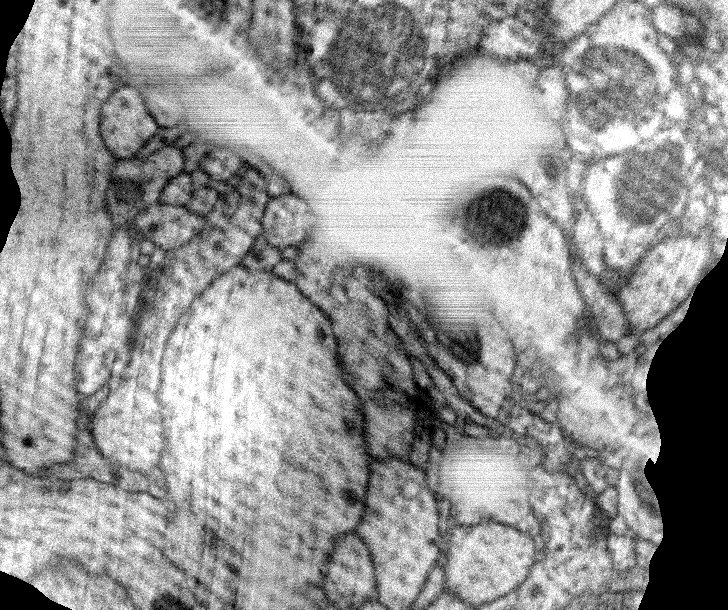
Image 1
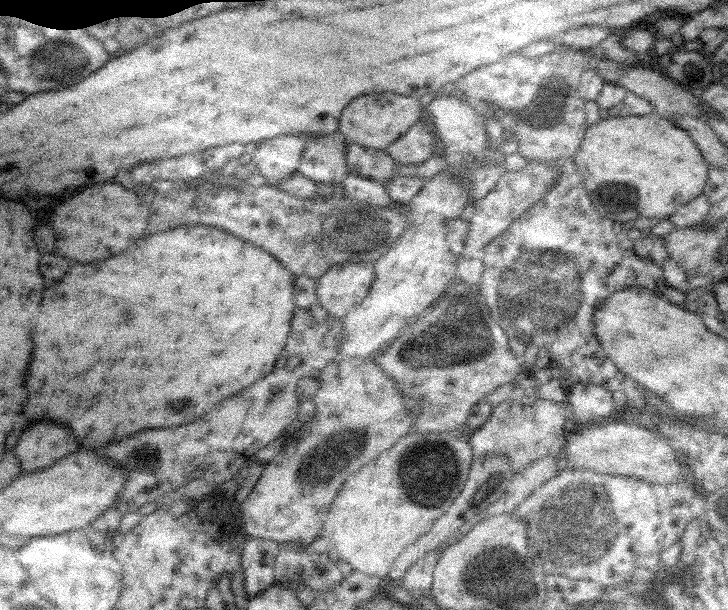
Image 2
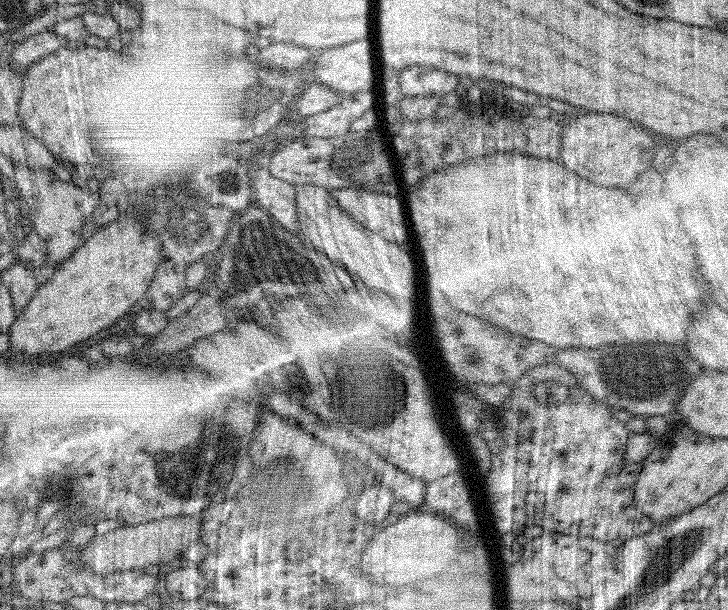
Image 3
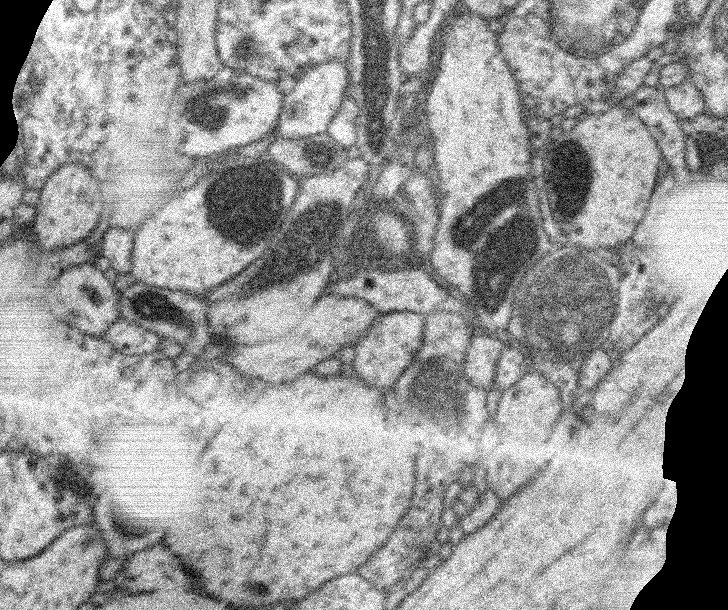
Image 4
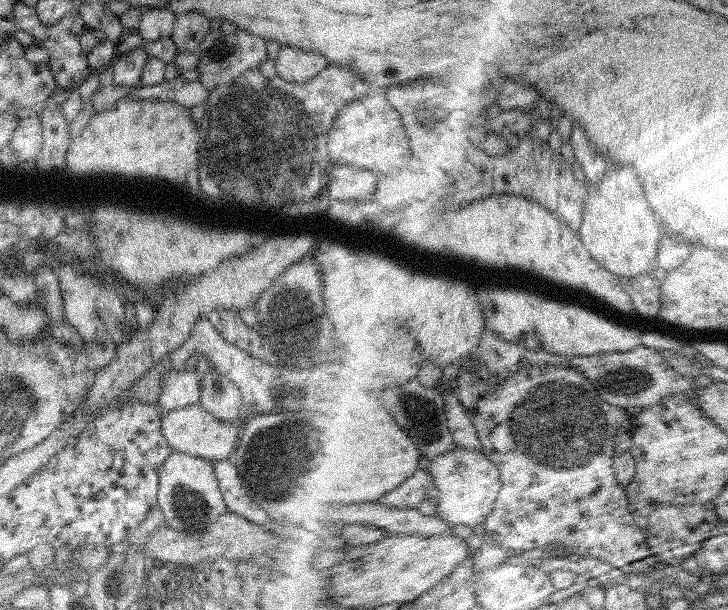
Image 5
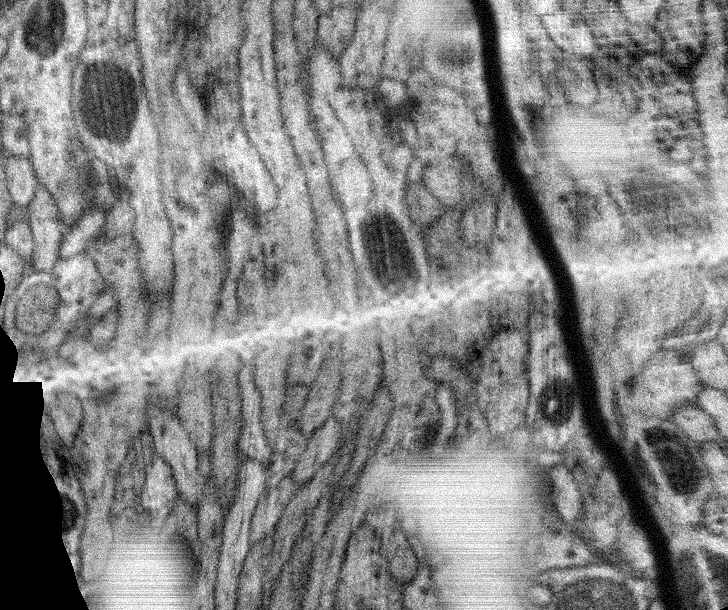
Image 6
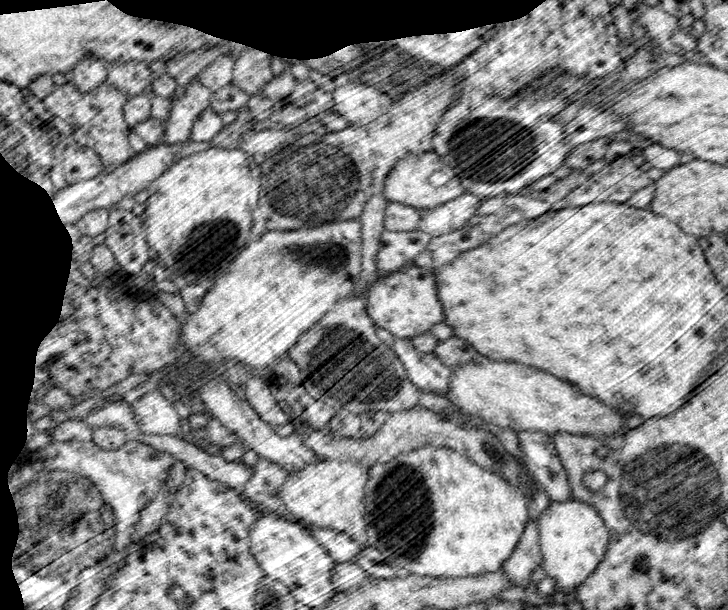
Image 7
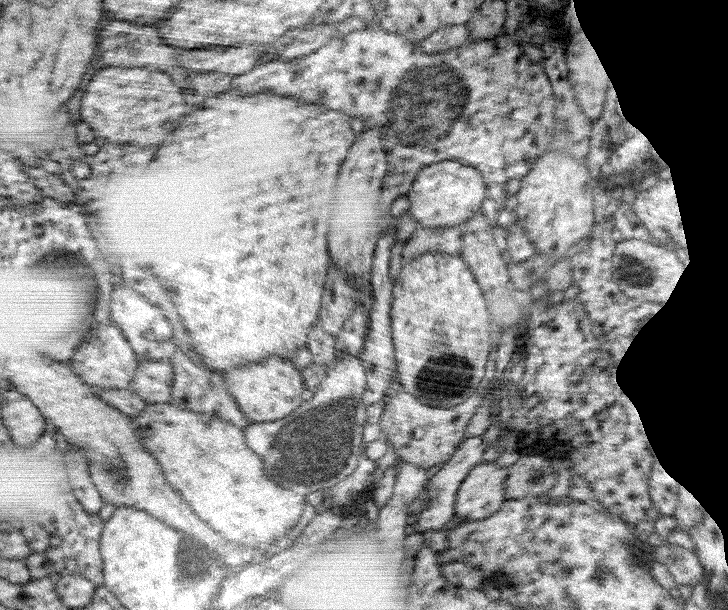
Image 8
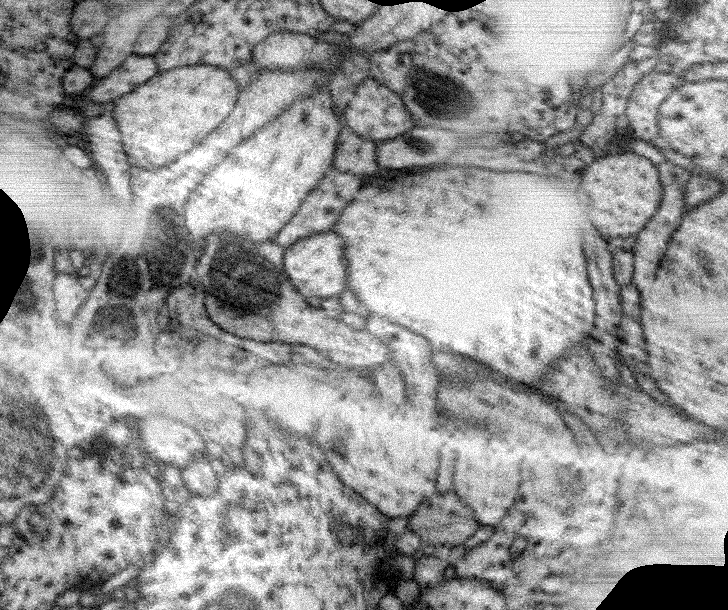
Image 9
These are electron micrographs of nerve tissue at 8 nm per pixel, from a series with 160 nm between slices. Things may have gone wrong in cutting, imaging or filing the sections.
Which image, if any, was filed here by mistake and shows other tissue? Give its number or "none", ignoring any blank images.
6

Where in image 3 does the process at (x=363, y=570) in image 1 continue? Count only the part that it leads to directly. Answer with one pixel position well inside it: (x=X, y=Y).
(x=719, y=343)

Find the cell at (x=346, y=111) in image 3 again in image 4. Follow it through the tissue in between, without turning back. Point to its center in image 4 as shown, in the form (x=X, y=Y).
(x=483, y=357)

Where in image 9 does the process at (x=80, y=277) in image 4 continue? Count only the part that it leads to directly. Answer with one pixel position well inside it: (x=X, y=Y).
(x=491, y=489)

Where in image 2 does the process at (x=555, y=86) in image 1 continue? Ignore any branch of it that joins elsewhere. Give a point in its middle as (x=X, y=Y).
(x=521, y=485)

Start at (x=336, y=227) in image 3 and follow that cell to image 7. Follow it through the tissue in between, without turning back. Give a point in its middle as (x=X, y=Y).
(x=506, y=393)

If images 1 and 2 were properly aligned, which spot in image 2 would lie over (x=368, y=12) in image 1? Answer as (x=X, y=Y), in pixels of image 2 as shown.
(x=581, y=264)

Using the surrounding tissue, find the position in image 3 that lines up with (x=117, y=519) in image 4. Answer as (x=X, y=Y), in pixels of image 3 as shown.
(x=686, y=386)

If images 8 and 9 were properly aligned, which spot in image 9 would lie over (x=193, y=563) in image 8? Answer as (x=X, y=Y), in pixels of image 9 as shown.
(x=151, y=162)

